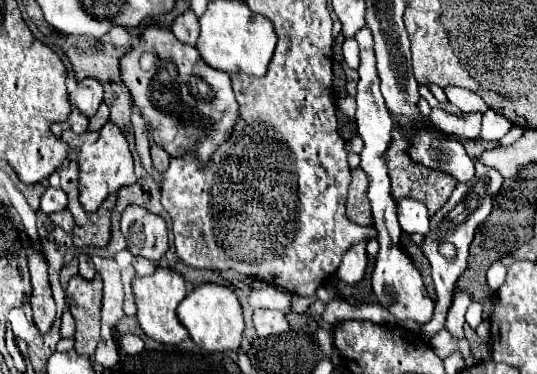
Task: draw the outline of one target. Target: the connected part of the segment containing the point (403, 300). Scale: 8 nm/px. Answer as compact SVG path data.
M368 25L360 29L355 39L361 48L361 66L359 66L359 86L357 86L357 130L363 140L363 150L361 150L361 170L367 174L369 186L367 186L367 198L371 202L371 214L373 214L373 226L377 230L377 242L379 242L379 252L375 258L375 268L371 274L371 288L377 304L387 308L395 320L397 326L403 326L405 320L417 320L419 324L427 324L429 318L433 316L433 302L425 290L423 278L419 270L415 268L413 260L401 250L399 240L401 240L401 228L397 222L397 204L391 198L391 180L387 172L387 164L383 154L387 152L387 146L391 144L391 130L393 130L393 120L389 116L389 110L383 102L381 90L379 90L379 76L375 70L375 54L373 54L373 36Z

